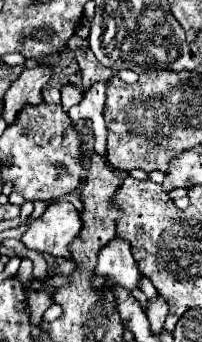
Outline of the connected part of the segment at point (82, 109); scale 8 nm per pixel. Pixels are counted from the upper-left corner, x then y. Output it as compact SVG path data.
M96 82L92 84L86 92L80 104L68 111L68 116L72 124L77 125L81 119L90 119L92 121L92 130L94 130L94 151L106 159L106 164L119 178L125 179L129 176L127 171L119 170L113 167L107 160L107 134L106 122L104 122L104 94L106 94L106 82Z

